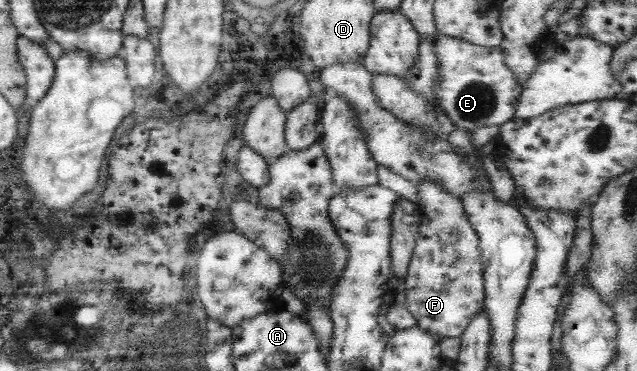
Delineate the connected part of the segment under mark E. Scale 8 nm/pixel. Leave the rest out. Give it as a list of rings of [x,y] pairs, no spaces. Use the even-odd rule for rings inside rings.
[[[442,35],[438,36],[434,53],[438,55],[439,68],[434,97],[438,101],[438,106],[454,125],[472,132],[480,127],[502,126],[515,118],[515,110],[523,88],[514,77],[514,71],[504,63],[502,48],[474,45],[464,39]]]

